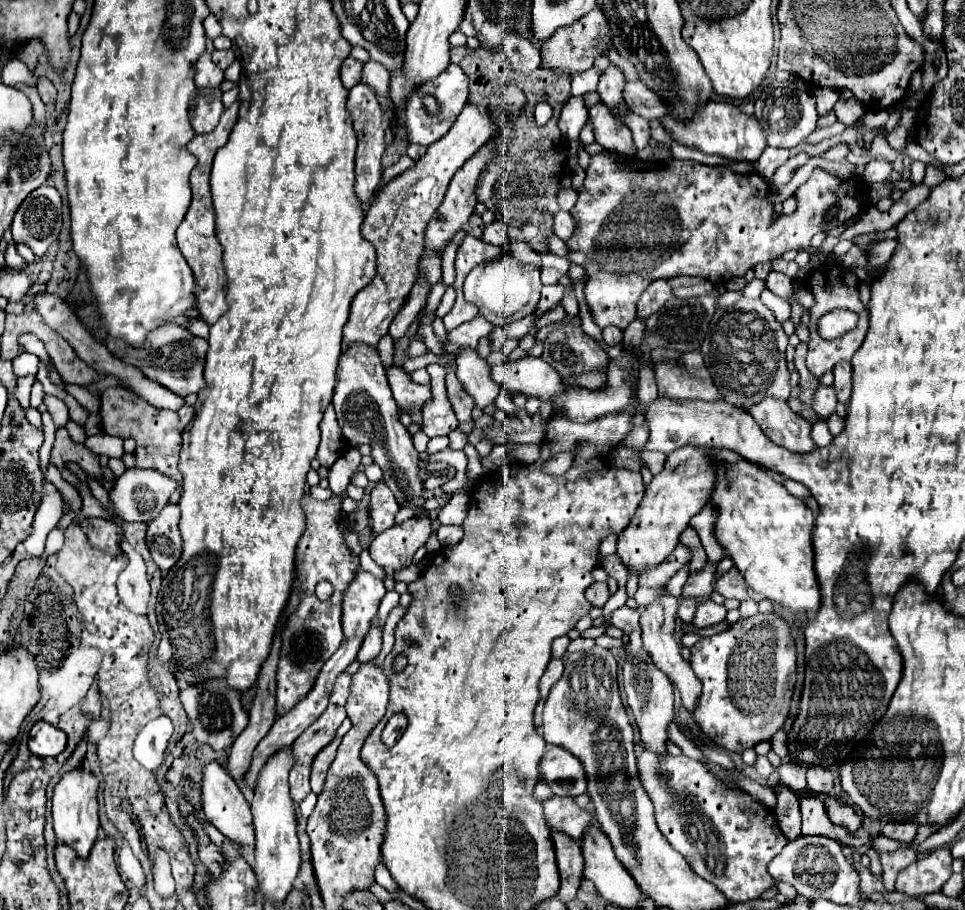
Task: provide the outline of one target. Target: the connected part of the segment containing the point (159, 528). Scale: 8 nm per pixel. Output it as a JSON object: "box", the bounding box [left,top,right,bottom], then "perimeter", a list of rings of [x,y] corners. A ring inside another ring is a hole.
{"box":[147,503,181,571],"perimeter":[[[167,503],[157,519],[147,525],[147,547],[161,571],[171,569],[181,557],[181,535],[179,535],[179,507]]]}

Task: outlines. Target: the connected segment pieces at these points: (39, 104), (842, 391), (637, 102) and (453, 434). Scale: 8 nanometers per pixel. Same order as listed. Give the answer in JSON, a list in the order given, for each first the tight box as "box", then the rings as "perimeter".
[{"box":[15,85,46,130],"perimeter":[[[16,85],[15,88],[22,90],[28,98],[30,98],[33,110],[33,118],[35,123],[41,127],[41,130],[46,130],[46,107],[41,100],[36,88],[27,85]]]},{"box":[833,361,851,405],"perimeter":[[[847,361],[837,363],[837,367],[833,369],[833,375],[835,375],[833,389],[837,391],[837,401],[847,405],[849,395],[851,395],[851,363],[847,363]]]},{"box":[625,81,669,119],"perimeter":[[[641,81],[625,85],[625,101],[633,113],[637,113],[645,119],[661,119],[667,115],[667,109],[669,109]]]},{"box":[448,429,468,450],"perimeter":[[[459,429],[451,431],[448,435],[449,437],[449,447],[453,450],[461,450],[468,443],[467,435],[464,434]]]}]

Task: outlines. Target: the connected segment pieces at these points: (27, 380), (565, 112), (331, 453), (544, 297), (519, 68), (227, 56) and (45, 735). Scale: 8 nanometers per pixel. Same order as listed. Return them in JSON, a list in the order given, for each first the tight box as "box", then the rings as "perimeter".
[{"box":[15,375,33,409],"perimeter":[[[27,375],[27,377],[19,377],[17,379],[17,391],[15,391],[15,397],[17,401],[21,403],[23,409],[29,407],[29,393],[31,393],[31,385],[33,385],[33,375]]]},{"box":[559,97,587,141],"perimeter":[[[569,97],[567,103],[561,109],[559,117],[559,129],[569,141],[579,139],[579,131],[583,129],[587,121],[587,107],[583,103],[583,97]]]},{"box":[317,405,345,467],"perimeter":[[[329,405],[321,421],[321,443],[319,443],[317,459],[323,467],[331,467],[341,457],[343,451],[345,451],[345,439],[337,423],[333,405]]]},{"box":[537,283,565,315],"perimeter":[[[555,283],[555,285],[543,285],[543,291],[541,291],[541,301],[537,305],[537,315],[541,315],[543,311],[555,307],[561,303],[563,299],[563,293],[565,293],[565,287]]]},{"box":[503,35,541,73],"perimeter":[[[507,35],[503,43],[503,51],[507,53],[511,61],[511,69],[517,73],[533,73],[541,65],[541,53],[537,47],[533,47],[531,41]]]},{"box":[213,49,235,69],"perimeter":[[[231,49],[227,51],[213,51],[213,61],[221,67],[221,69],[227,69],[235,59],[235,53]]]},{"box":[29,721,67,757],"perimeter":[[[37,721],[31,729],[31,735],[29,735],[29,749],[33,755],[37,757],[57,757],[67,745],[67,735],[45,723],[45,721]]]}]

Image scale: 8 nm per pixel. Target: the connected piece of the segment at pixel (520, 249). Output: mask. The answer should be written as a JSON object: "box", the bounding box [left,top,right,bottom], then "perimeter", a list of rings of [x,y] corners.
{"box":[513,241,541,267],"perimeter":[[[513,241],[513,257],[521,259],[523,263],[533,263],[535,267],[541,267],[541,255],[537,251],[533,251],[527,243]]]}

